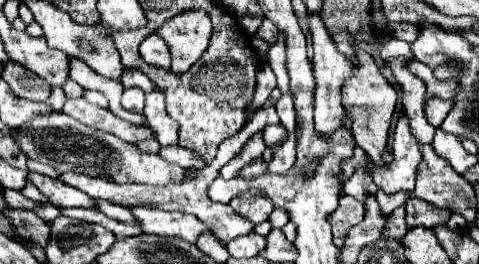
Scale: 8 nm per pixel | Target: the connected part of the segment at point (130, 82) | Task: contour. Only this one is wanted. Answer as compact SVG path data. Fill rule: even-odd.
M137 69L126 70L120 81L124 87L140 87L144 93L152 92L155 87L151 80Z

